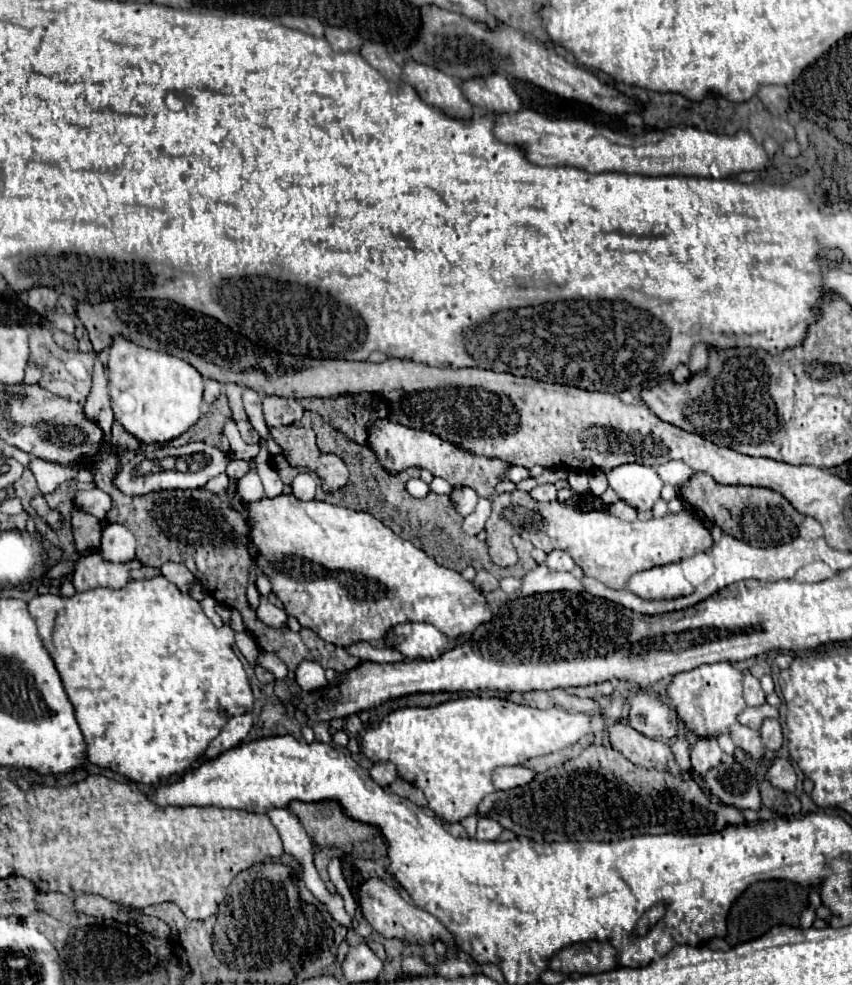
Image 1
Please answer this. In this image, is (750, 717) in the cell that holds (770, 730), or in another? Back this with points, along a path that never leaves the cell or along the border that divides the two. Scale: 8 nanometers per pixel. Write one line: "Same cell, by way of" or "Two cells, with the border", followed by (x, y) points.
Two cells, with the border (759, 730), (761, 728), (761, 725), (763, 724), (763, 721), (766, 718), (781, 719)

